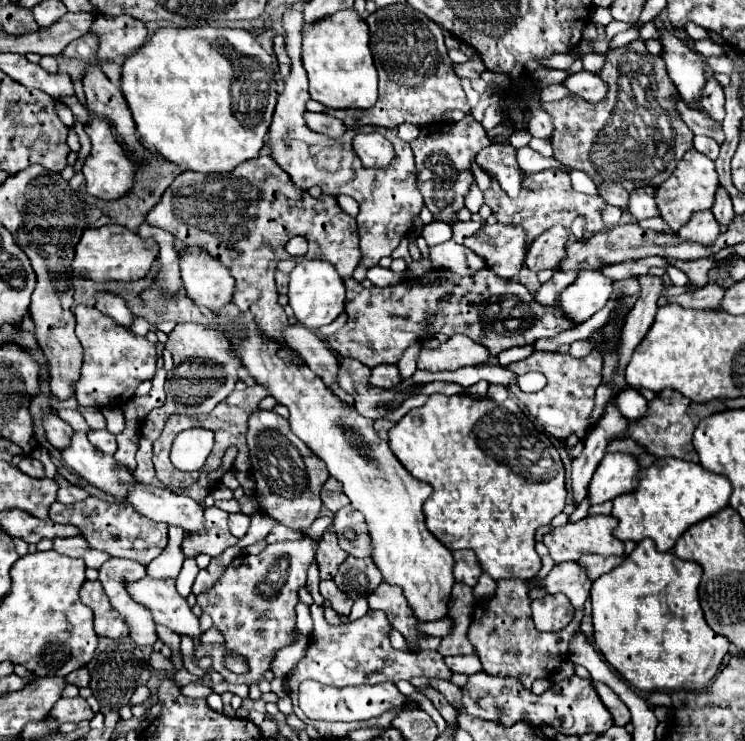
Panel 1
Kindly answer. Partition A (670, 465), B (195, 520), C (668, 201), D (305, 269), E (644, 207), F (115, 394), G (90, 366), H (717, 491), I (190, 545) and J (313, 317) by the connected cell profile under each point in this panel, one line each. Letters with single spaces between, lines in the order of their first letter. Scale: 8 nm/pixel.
A H
B
C
D J
E
F G
I

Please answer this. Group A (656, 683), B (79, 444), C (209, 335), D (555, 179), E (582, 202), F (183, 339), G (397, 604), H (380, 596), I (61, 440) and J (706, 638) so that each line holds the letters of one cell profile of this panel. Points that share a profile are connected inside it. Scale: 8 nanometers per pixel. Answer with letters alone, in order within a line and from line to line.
A J
B
C F
D E
G H
I

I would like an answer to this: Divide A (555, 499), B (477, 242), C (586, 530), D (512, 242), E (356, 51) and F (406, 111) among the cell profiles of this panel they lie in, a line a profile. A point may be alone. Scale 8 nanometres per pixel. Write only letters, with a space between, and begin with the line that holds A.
A
B D
C
E
F

